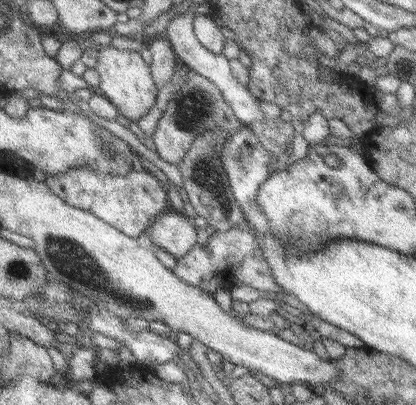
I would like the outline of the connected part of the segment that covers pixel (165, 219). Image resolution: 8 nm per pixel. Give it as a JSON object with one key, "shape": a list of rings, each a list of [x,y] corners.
{"shape":[[[174,209],[158,217],[147,233],[154,245],[175,258],[184,256],[196,243],[194,225]]]}

